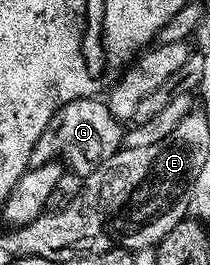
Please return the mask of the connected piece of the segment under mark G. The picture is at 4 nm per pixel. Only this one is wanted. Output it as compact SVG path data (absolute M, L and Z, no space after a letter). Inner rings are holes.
M94 97L70 101L54 114L45 132L38 138L30 153L29 168L61 159L72 173L87 177L94 174L107 157L122 147L124 133L122 123L111 115L102 99Z

